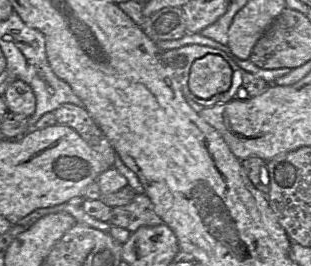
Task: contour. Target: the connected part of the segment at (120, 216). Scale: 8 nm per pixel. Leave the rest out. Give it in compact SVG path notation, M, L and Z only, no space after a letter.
M136 193L129 204L111 209L109 223L132 233L142 226L162 224L163 220L156 213L150 198L145 193Z

